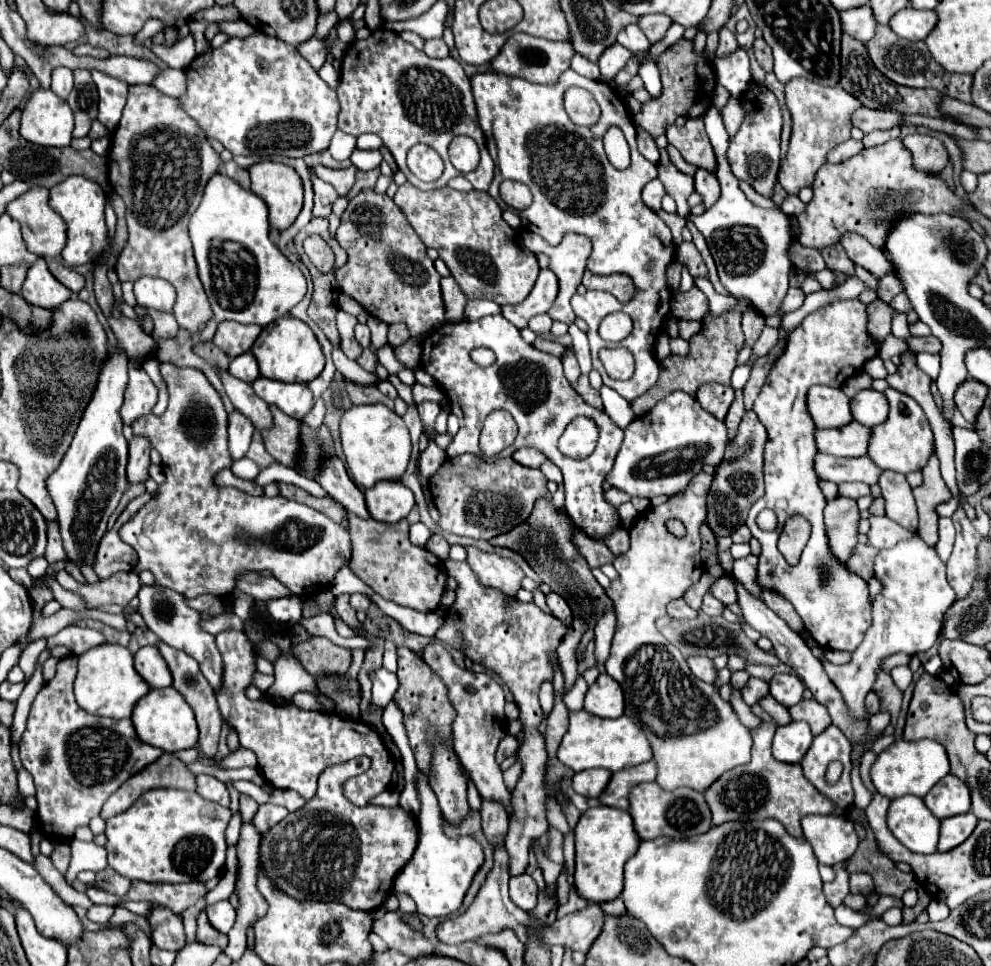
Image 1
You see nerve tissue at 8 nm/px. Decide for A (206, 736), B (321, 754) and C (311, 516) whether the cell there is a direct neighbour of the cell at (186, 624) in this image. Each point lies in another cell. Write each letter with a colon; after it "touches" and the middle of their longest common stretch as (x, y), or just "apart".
A: touches (193, 659)
B: touches (221, 661)
C: touches (171, 589)

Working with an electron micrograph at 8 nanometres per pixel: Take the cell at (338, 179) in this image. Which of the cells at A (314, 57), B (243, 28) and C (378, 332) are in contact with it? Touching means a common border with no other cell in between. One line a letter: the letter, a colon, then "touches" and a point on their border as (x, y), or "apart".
A: apart
B: apart
C: apart

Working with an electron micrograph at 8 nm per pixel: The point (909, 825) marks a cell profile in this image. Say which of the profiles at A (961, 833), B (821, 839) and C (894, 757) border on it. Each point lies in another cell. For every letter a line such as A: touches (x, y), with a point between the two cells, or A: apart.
A: touches (938, 835)
B: apart
C: touches (906, 795)

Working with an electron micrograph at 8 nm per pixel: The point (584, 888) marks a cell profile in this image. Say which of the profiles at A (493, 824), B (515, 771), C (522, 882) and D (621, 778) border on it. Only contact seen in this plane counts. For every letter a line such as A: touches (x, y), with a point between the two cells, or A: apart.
A: apart
B: apart
C: apart
D: touches (614, 807)

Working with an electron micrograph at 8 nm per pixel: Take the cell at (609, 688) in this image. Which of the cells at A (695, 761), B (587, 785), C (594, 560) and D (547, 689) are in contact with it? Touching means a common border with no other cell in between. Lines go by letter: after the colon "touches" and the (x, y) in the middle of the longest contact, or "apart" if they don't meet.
A: touches (620, 690)
B: apart
C: apart
D: apart

